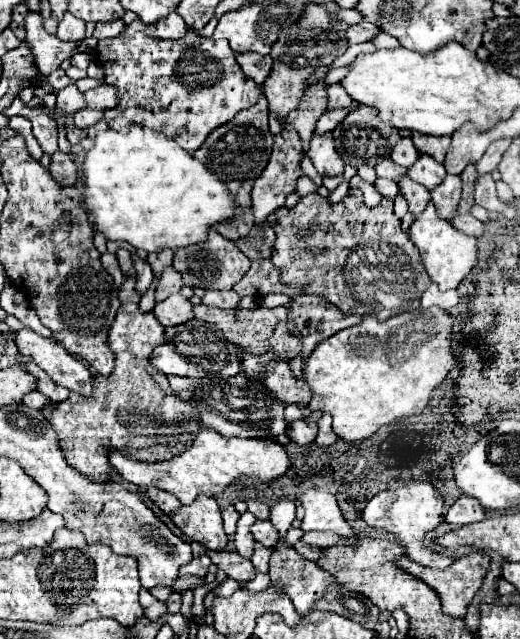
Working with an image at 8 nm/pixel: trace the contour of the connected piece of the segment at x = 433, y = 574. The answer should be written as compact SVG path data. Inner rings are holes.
M469 553L469 555L461 557L461 559L457 559L447 569L429 569L429 567L423 567L423 565L417 565L415 561L409 561L409 557L405 557L405 555L397 561L397 565L401 569L405 569L407 573L411 573L417 579L425 581L429 587L433 587L439 593L441 605L443 605L443 613L445 615L451 615L451 617L465 617L471 599L475 597L475 593L479 591L483 579L487 575L489 563L491 563L491 557L487 553Z

